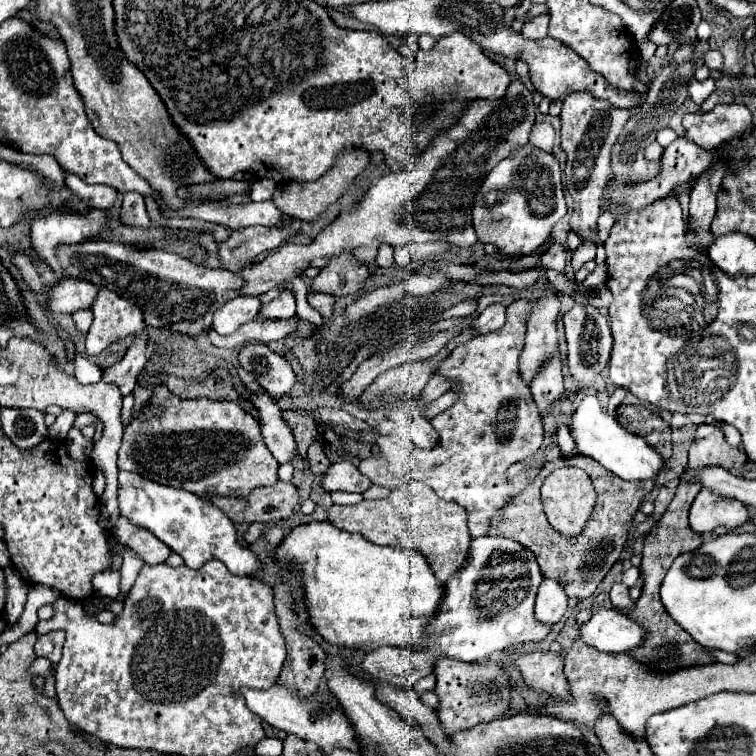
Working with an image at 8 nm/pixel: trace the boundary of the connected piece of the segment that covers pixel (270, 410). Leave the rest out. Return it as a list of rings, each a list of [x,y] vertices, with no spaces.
[[[268,394],[256,396],[252,400],[252,404],[260,412],[262,436],[264,436],[268,450],[276,458],[276,462],[278,464],[292,462],[294,454],[296,454],[296,442],[294,442],[292,430],[282,420],[282,410],[272,402],[272,398]]]

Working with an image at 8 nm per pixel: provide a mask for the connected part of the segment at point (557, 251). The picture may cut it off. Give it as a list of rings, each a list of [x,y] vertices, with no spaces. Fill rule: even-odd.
[[[554,242],[548,246],[548,250],[542,254],[542,266],[556,270],[556,272],[564,272],[566,266],[566,250],[562,244]]]

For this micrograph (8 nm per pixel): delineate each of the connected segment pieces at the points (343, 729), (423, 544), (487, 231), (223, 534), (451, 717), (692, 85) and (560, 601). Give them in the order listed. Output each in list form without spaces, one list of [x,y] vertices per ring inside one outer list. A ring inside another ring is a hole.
[[[274,684],[268,690],[240,690],[240,696],[246,698],[246,706],[256,712],[262,720],[266,720],[268,724],[272,724],[274,728],[280,728],[284,732],[296,734],[306,742],[314,742],[318,744],[326,754],[330,754],[336,746],[348,748],[352,752],[358,750],[356,740],[354,740],[354,732],[350,722],[346,720],[346,716],[342,714],[336,698],[330,696],[330,692],[326,688],[316,690],[310,698],[306,700],[298,700],[292,696],[292,692],[284,690],[280,684]]]
[[[408,482],[390,492],[382,500],[362,500],[354,506],[332,506],[328,520],[348,532],[358,532],[374,544],[400,546],[406,550],[418,550],[426,556],[434,575],[443,585],[462,566],[466,559],[470,534],[466,528],[466,510],[454,502],[440,500],[422,482]]]
[[[532,144],[518,146],[506,160],[500,160],[486,176],[480,192],[474,198],[472,224],[478,240],[482,244],[496,244],[500,254],[506,256],[526,256],[546,244],[552,226],[566,214],[566,202],[560,182],[560,162],[552,152],[544,152]]]
[[[120,470],[117,498],[121,516],[144,530],[150,530],[158,540],[180,554],[188,568],[200,568],[208,560],[220,560],[234,576],[250,576],[264,570],[260,558],[238,542],[238,532],[232,520],[218,506],[204,502],[192,492],[160,486],[158,482]]]
[[[440,656],[434,662],[434,676],[440,706],[438,718],[446,734],[452,730],[470,730],[472,726],[494,722],[496,718],[506,718],[510,708],[510,680],[502,666],[484,660],[484,662],[460,662],[448,656]]]
[[[692,76],[688,83],[689,96],[699,106],[715,90],[715,88],[715,81],[712,78],[699,82]]]
[[[544,578],[536,596],[536,620],[546,626],[554,626],[564,616],[566,606],[568,596],[564,594],[564,586],[552,578]]]

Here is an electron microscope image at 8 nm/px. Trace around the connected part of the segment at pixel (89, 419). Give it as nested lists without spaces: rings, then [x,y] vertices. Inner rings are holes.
[[[80,412],[80,414],[76,414],[76,420],[74,420],[74,424],[72,424],[72,428],[82,428],[82,426],[88,426],[88,424],[92,424],[92,426],[96,427],[96,433],[94,438],[94,443],[96,443],[102,436],[103,424],[102,422],[92,414],[92,412]]]

